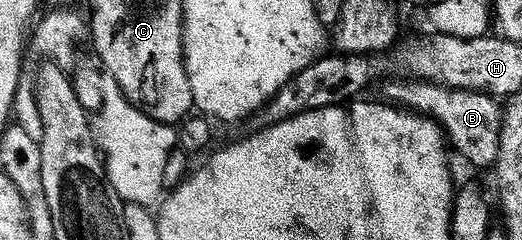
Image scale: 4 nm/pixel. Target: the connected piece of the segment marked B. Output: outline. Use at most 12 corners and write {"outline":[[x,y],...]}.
{"outline":[[391,80],[390,104],[439,122],[477,168],[499,157],[503,109],[488,93]]}

